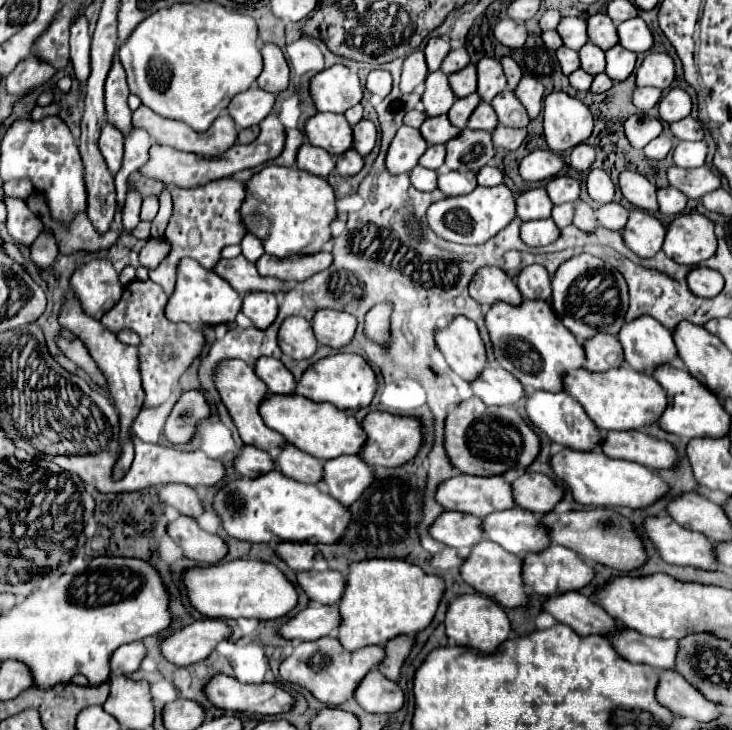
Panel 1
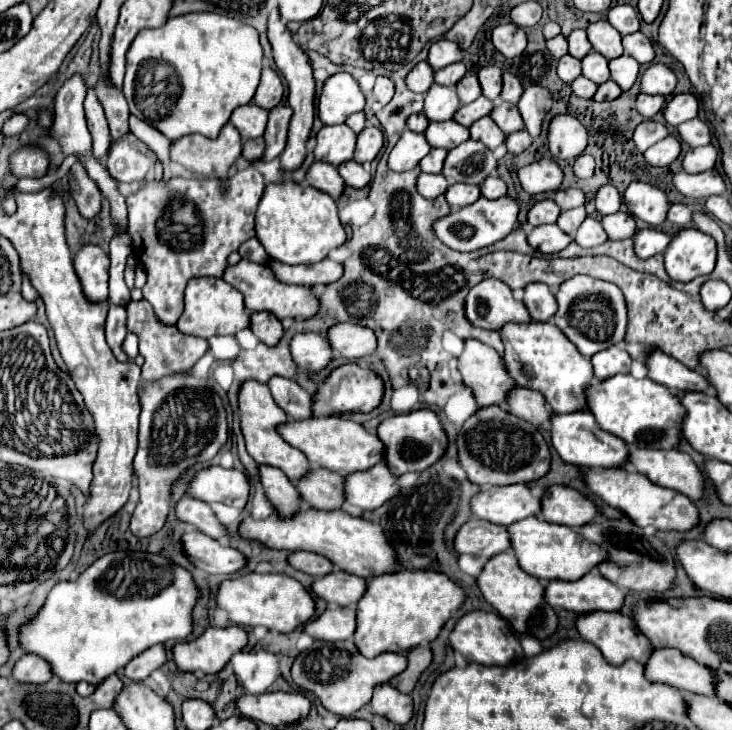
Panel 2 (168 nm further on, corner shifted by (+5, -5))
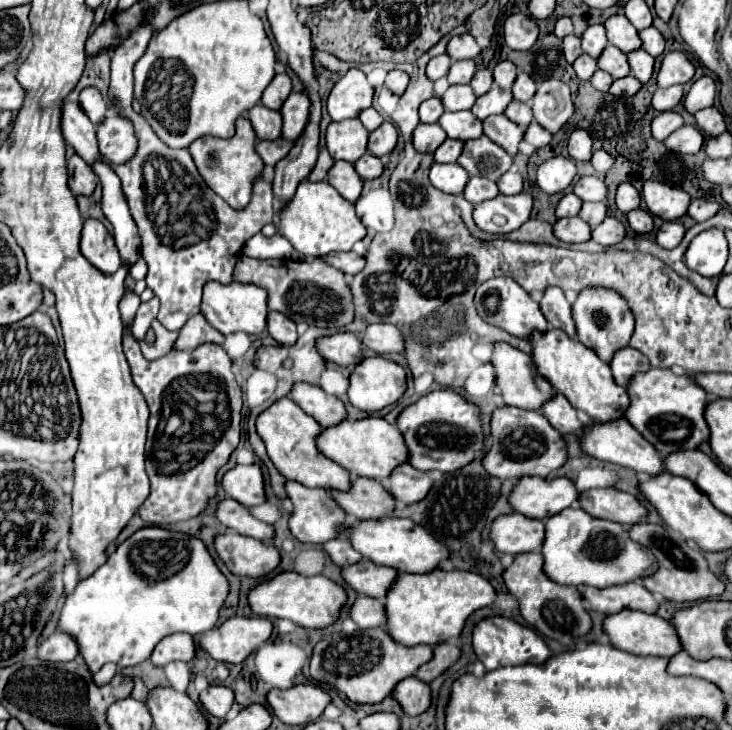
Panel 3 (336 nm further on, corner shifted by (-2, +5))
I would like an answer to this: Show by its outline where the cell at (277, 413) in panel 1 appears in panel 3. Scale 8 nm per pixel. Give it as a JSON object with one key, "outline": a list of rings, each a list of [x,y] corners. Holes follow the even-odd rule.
{"outline":[[[364,418],[358,422],[346,420],[334,428],[324,430],[324,434],[316,440],[316,446],[324,456],[336,460],[342,468],[352,470],[356,476],[366,476],[382,482],[390,478],[396,466],[408,462],[410,456],[402,432],[384,418]]]}

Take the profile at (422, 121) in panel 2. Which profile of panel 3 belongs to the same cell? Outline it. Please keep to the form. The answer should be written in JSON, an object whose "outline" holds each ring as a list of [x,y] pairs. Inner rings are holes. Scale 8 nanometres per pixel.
{"outline":[[[430,98],[420,104],[420,120],[424,124],[436,124],[442,114],[444,114],[444,106],[440,98]]]}

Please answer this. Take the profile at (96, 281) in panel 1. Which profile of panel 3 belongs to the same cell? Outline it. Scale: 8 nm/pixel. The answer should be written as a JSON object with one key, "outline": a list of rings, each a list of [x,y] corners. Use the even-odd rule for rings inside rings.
{"outline":[[[94,218],[84,220],[80,250],[84,258],[104,274],[112,274],[120,268],[120,256],[114,238],[100,220]]]}

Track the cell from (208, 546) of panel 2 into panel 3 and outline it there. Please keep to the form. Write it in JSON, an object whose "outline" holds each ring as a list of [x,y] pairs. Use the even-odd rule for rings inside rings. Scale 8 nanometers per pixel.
{"outline":[[[228,532],[216,536],[216,552],[232,574],[262,578],[280,564],[280,552],[274,544]]]}

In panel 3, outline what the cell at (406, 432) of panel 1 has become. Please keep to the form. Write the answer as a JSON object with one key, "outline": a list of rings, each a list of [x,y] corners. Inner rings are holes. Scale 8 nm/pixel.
{"outline":[[[448,388],[434,390],[402,410],[398,428],[410,450],[410,464],[422,472],[460,470],[460,466],[466,466],[484,452],[486,434],[480,422],[480,408]]]}

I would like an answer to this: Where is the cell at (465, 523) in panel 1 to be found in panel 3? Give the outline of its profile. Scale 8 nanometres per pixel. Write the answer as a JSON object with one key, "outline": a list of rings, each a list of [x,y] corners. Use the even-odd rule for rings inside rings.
{"outline":[[[518,512],[500,516],[492,524],[490,538],[496,542],[496,550],[506,554],[534,552],[544,542],[544,522]]]}

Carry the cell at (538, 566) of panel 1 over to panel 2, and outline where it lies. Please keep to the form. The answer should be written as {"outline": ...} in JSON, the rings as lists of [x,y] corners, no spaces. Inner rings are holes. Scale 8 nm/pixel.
{"outline":[[[587,572],[581,580],[549,580],[545,586],[545,602],[553,608],[565,608],[571,612],[593,612],[619,610],[625,592],[599,576],[597,572]]]}

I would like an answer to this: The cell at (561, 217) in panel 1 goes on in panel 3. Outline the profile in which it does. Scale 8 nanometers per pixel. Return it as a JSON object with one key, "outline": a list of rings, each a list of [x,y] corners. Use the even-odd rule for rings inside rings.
{"outline":[[[584,202],[580,210],[580,218],[588,222],[592,228],[596,228],[608,214],[608,206],[604,202]]]}

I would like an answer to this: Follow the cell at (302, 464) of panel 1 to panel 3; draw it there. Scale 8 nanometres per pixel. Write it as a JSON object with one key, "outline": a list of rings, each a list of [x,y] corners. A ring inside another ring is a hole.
{"outline":[[[356,476],[352,482],[350,492],[330,492],[332,498],[340,504],[340,508],[352,518],[352,520],[382,520],[386,516],[392,516],[396,508],[394,496],[386,490],[386,486],[378,480]]]}

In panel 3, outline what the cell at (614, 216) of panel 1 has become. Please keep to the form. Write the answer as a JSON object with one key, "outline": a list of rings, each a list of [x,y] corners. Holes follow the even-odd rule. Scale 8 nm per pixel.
{"outline":[[[636,208],[636,210],[628,212],[626,218],[628,218],[630,228],[632,228],[636,234],[650,234],[650,232],[654,230],[654,220],[652,220],[652,216],[650,216],[646,210],[642,210],[642,208]]]}

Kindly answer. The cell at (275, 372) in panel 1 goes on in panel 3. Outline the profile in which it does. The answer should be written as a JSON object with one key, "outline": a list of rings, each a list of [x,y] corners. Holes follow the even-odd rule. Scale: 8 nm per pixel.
{"outline":[[[298,382],[292,388],[290,396],[306,414],[310,414],[316,422],[320,422],[322,428],[338,426],[348,418],[344,402],[336,396],[326,394],[320,386]]]}

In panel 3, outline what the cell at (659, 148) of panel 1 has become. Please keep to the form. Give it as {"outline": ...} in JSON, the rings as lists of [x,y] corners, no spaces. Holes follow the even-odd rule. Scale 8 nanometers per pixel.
{"outline":[[[682,126],[672,132],[664,144],[678,154],[696,154],[704,144],[704,134],[696,126]]]}

